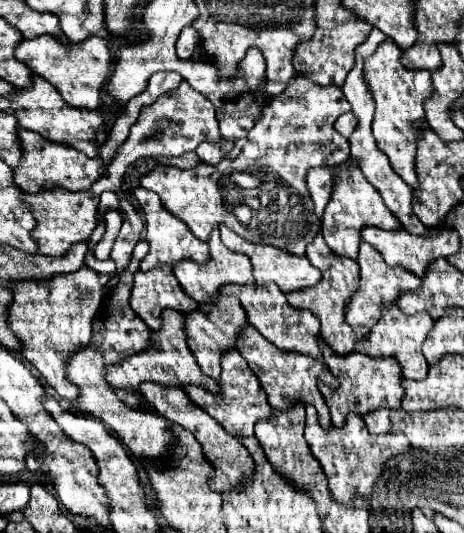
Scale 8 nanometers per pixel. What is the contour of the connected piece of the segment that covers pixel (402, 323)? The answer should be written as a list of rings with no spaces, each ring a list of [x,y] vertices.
[[[390,304],[388,308],[382,310],[382,320],[370,330],[368,338],[356,342],[356,352],[372,356],[374,360],[394,358],[402,366],[404,378],[424,380],[424,376],[428,376],[428,364],[422,356],[422,344],[424,344],[424,336],[428,336],[428,332],[432,330],[432,324],[434,322],[428,316],[428,312],[406,316],[396,304]]]

